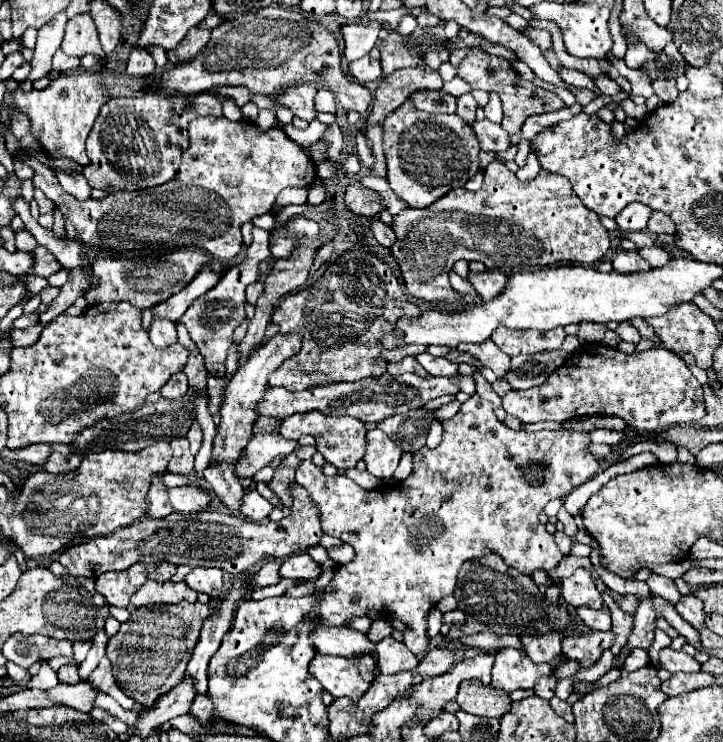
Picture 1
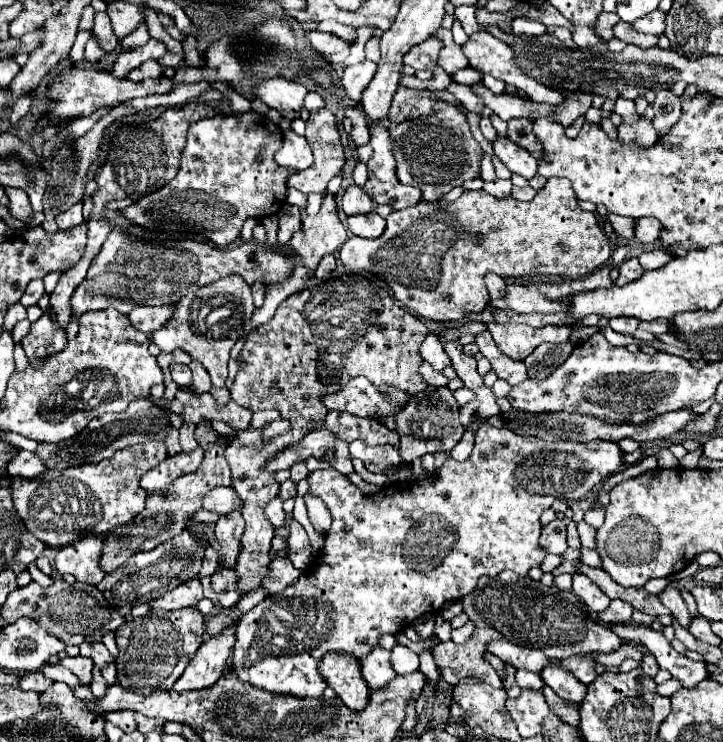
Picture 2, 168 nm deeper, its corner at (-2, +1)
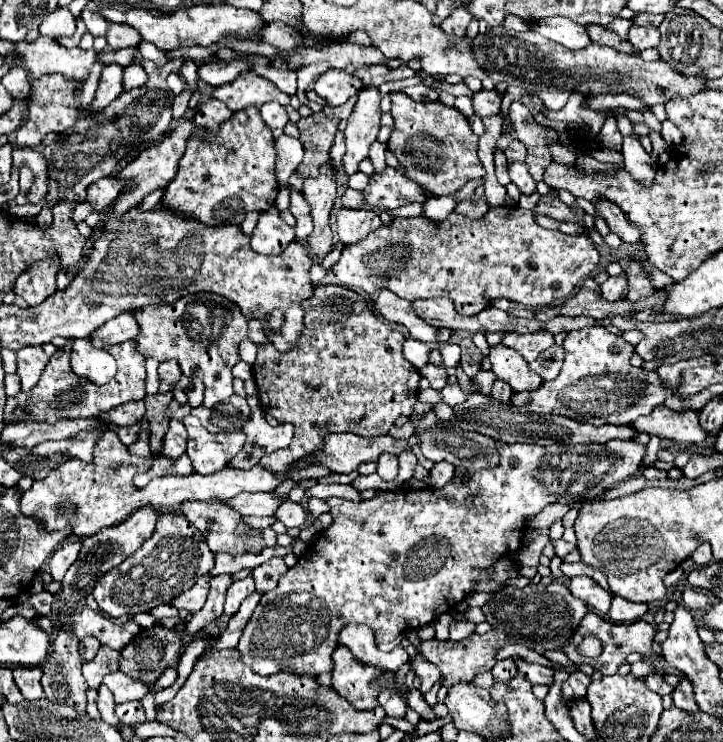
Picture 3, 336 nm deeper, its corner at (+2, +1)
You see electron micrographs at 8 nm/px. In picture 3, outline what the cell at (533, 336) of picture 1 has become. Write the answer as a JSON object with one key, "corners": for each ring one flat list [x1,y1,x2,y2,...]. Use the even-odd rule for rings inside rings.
{"corners":[[509,331,503,337,503,345,519,351,531,363,531,361,535,361,535,357,539,357,539,353,543,353,545,349,549,349,553,345,553,335,549,331,537,331,531,335,521,335,521,333]]}

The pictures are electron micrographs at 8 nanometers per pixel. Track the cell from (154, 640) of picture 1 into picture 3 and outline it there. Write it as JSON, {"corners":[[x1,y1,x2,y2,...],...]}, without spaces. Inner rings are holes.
{"corners":[[165,627,145,629,121,651,121,671,143,683,155,683,167,667,177,667,179,651,179,631]]}

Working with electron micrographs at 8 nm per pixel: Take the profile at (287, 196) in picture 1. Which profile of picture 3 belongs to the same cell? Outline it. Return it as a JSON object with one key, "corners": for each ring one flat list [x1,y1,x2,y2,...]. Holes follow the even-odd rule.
{"corners":[[313,113,309,117,301,117,299,127,299,141,303,143,305,155,301,165,297,167,297,173,307,179,315,177,319,173,319,167,329,161,329,149,333,145,333,137,337,133,339,119,327,117,325,113]]}

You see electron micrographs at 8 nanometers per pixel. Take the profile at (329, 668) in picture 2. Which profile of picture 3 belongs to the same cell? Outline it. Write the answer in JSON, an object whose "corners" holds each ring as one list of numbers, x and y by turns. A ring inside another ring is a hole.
{"corners":[[337,647,333,653,333,687,345,697,355,709,375,709,379,685,375,685,377,677,383,675,385,669,357,661,347,647]]}

